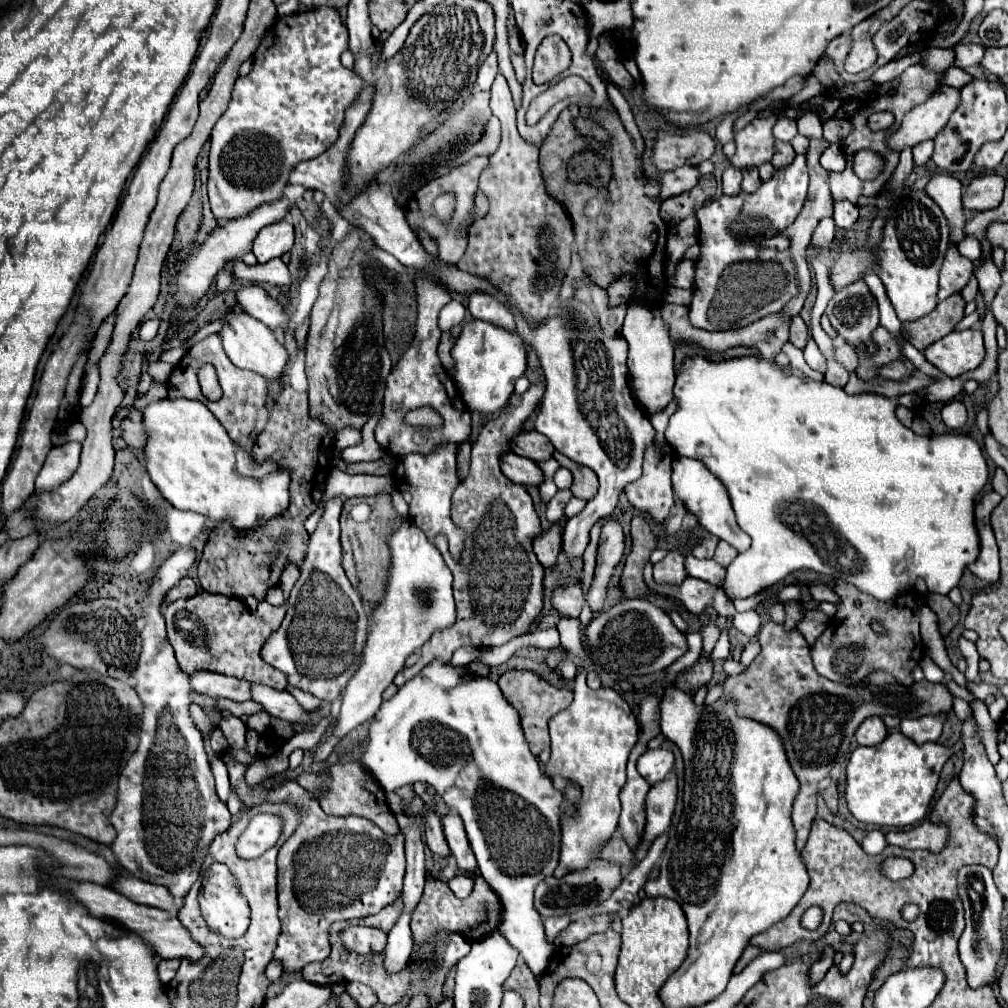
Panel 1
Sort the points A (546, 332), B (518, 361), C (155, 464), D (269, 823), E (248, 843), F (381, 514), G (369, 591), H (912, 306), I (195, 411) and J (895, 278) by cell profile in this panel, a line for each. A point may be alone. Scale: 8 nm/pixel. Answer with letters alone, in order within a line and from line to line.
A
B
C I
D E
F G
H J

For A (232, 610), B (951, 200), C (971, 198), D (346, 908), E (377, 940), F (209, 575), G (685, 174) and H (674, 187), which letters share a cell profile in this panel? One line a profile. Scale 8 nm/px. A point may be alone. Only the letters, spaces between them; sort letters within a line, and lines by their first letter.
A
B
C
D
E
F
G H

